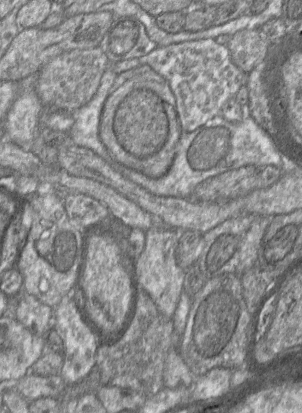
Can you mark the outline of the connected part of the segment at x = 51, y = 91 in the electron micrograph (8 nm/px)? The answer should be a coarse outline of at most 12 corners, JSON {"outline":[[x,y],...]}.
{"outline":[[75,49],[38,71],[43,108],[72,112],[96,94],[109,59]]}

